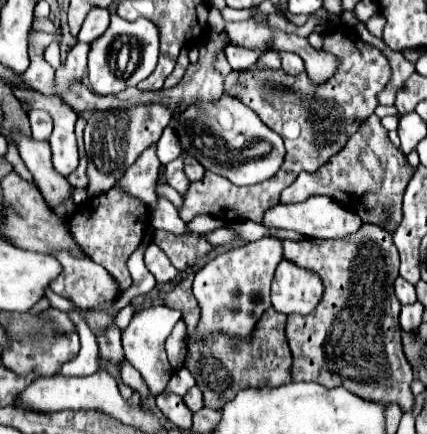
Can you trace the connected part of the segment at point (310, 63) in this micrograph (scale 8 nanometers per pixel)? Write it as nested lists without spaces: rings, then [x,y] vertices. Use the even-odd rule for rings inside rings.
[[[272,29],[272,31],[274,31],[274,49],[298,53],[302,57],[302,61],[306,65],[306,73],[314,85],[328,81],[336,73],[340,59],[334,57],[332,53],[328,53],[324,49],[314,49],[308,43],[308,39],[304,39],[304,37],[288,35],[280,29]]]

